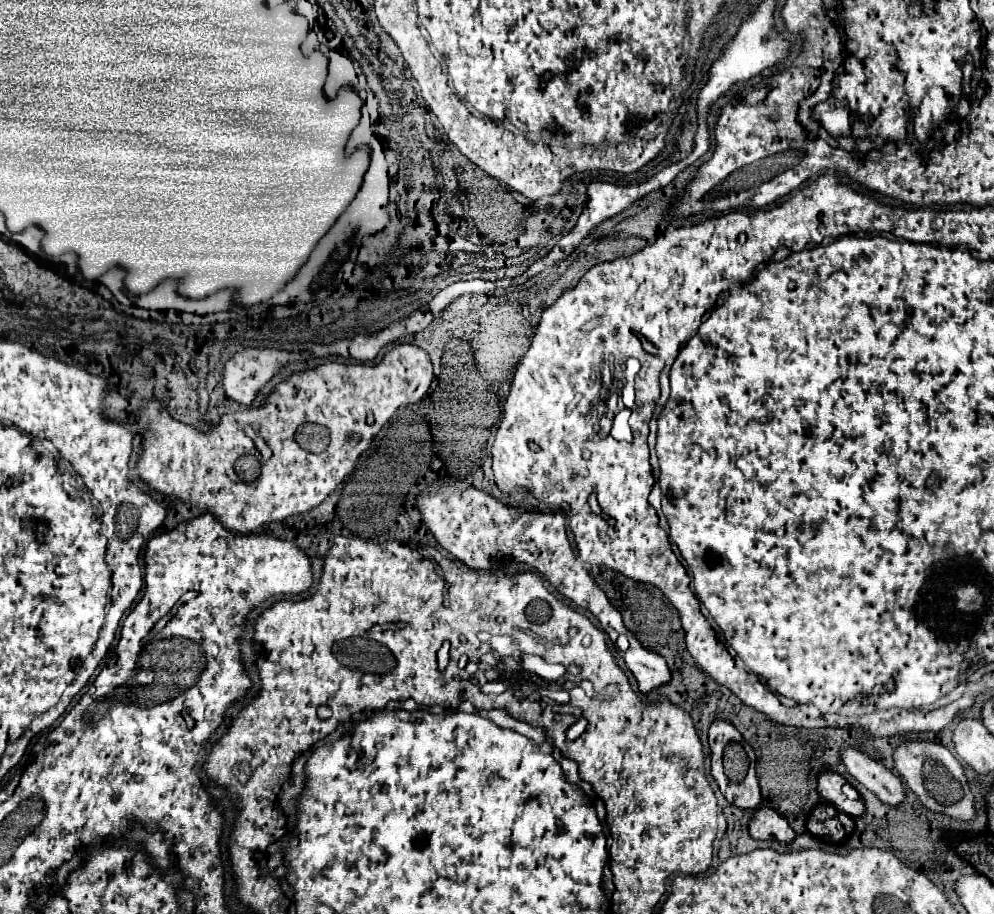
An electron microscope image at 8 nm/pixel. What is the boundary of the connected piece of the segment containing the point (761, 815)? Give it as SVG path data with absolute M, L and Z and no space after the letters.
M760 806L754 810L748 830L754 840L778 838L782 842L790 842L794 838L794 830L790 828L788 820L784 820L784 816L780 816L774 808L768 806Z

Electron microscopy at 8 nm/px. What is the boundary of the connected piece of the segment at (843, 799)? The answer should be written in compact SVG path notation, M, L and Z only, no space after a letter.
M822 768L818 772L818 794L822 800L834 804L838 810L850 814L850 816L862 816L864 814L864 800L862 798L848 798L842 792L842 786L846 784L844 776L840 776L836 770Z

